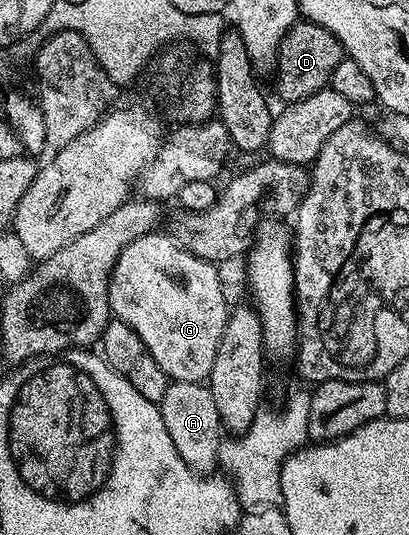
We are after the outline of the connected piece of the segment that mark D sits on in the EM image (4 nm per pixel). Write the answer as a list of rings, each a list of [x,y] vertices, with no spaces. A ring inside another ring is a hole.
[[[297,20],[277,49],[275,74],[277,73],[277,93],[282,97],[282,102],[301,101],[307,95],[315,95],[326,88],[335,67],[339,67],[342,56],[339,39],[335,39],[327,27],[319,27],[314,21]]]

